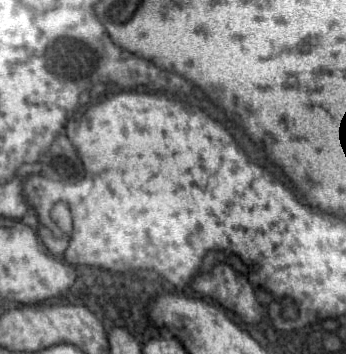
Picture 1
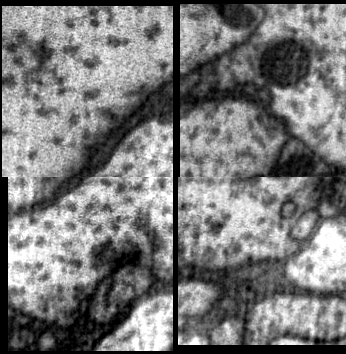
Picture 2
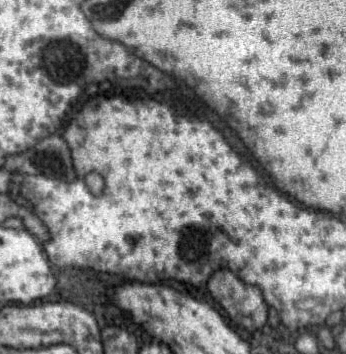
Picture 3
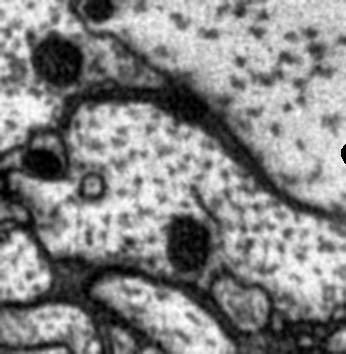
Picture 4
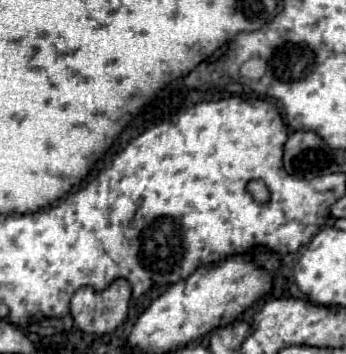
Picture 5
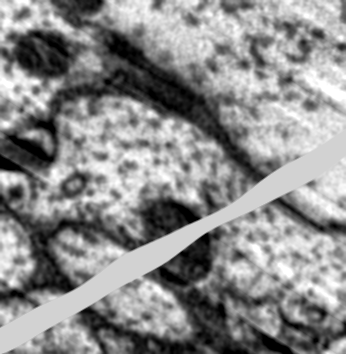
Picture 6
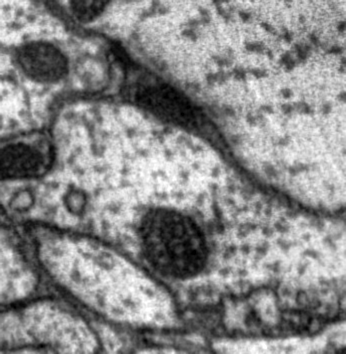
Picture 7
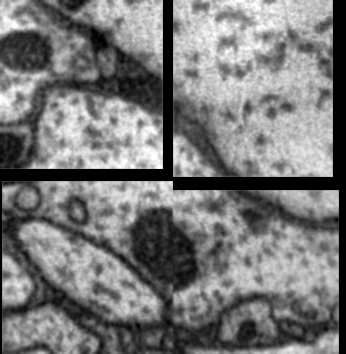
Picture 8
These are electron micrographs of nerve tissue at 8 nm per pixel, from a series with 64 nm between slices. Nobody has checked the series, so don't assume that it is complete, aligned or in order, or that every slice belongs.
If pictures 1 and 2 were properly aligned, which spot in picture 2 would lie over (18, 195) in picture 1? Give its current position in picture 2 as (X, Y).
(331, 186)

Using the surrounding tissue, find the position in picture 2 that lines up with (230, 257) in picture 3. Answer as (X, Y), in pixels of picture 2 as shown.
(123, 254)

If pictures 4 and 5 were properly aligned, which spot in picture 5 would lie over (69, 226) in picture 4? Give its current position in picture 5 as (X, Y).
(276, 226)

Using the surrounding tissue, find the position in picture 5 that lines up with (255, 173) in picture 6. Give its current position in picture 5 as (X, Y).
(85, 182)

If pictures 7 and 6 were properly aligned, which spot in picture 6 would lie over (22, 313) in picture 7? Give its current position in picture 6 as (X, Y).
(17, 302)

